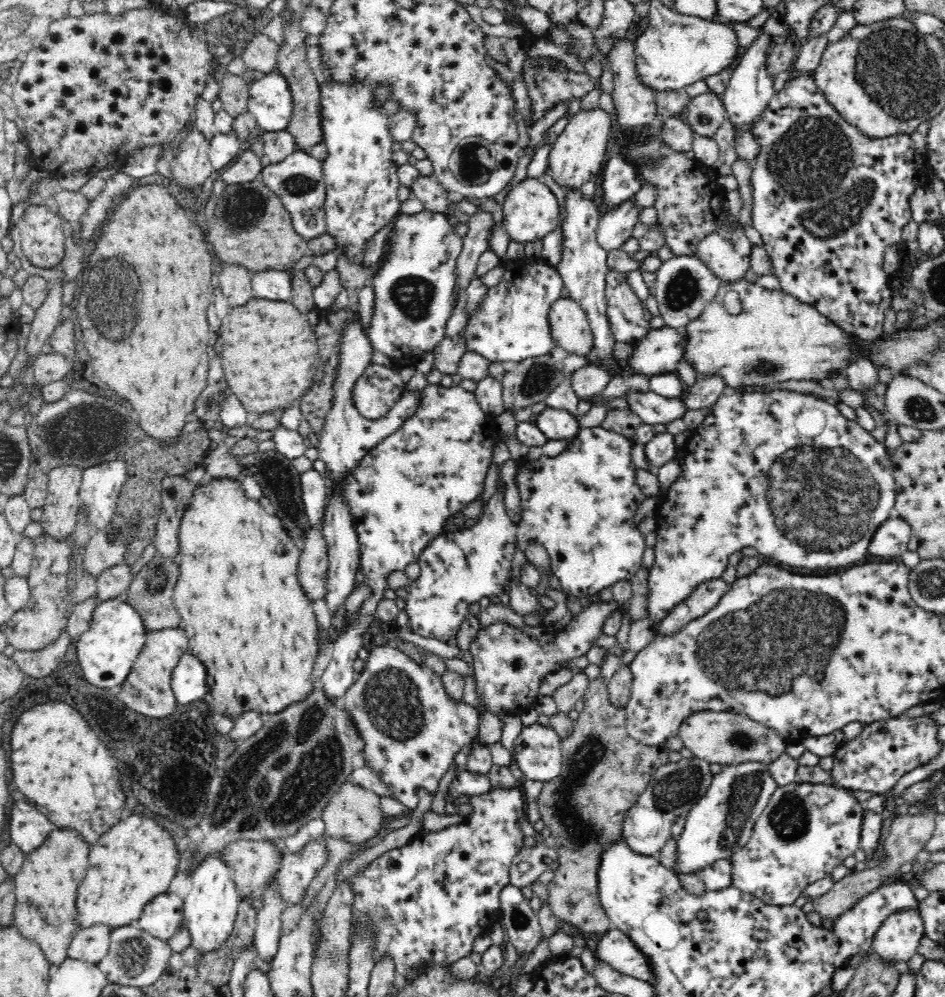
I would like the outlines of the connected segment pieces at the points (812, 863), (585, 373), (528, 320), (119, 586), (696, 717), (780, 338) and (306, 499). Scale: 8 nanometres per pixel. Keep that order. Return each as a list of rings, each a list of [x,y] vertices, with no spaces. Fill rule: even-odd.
[[[798,781],[779,786],[754,822],[746,846],[729,858],[732,885],[768,905],[794,905],[807,887],[831,876],[836,866],[861,847],[866,806],[867,802],[858,801],[850,789],[838,785]]]
[[[585,364],[571,376],[571,386],[579,399],[590,401],[606,389],[610,375],[601,366]]]
[[[541,259],[504,260],[504,274],[498,284],[487,290],[475,315],[469,316],[465,330],[465,347],[491,362],[522,362],[526,358],[550,354],[555,347],[551,339],[548,314],[554,300],[560,298],[564,281],[557,269]]]
[[[121,562],[119,565],[103,570],[96,580],[96,595],[100,600],[117,599],[122,592],[126,592],[134,577],[130,565]]]
[[[701,710],[693,712],[682,722],[677,734],[694,757],[712,764],[737,765],[756,761],[770,764],[785,752],[788,742],[776,730],[732,711]]]
[[[746,279],[723,283],[716,296],[705,306],[703,313],[690,322],[684,331],[684,360],[692,364],[699,378],[719,376],[728,391],[749,390],[749,386],[758,386],[762,391],[772,391],[773,384],[786,380],[824,381],[833,371],[844,373],[855,352],[854,337],[820,314],[816,307],[800,302],[782,290],[769,290]],[[730,290],[738,292],[741,304],[738,314],[730,314],[724,306],[724,295]]]
[[[311,469],[300,475],[301,499],[309,524],[317,526],[325,516],[326,484],[318,470]]]

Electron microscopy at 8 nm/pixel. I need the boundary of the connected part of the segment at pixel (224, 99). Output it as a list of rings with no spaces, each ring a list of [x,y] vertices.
[[[226,71],[220,82],[220,94],[222,108],[235,118],[238,114],[247,111],[250,80],[243,75],[236,75]]]

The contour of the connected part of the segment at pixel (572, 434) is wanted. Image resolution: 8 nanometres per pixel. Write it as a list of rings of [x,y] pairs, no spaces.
[[[549,408],[538,414],[535,426],[549,440],[572,441],[581,430],[579,421],[568,410]]]

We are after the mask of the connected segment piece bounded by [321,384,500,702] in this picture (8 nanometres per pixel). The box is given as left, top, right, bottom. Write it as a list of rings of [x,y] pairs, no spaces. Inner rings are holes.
[[[428,384],[422,390],[422,398],[416,412],[404,422],[404,426],[370,450],[360,462],[360,466],[341,480],[341,497],[349,506],[360,543],[359,568],[366,577],[365,582],[371,590],[371,595],[362,602],[352,626],[334,642],[332,658],[321,679],[322,691],[328,699],[342,702],[345,692],[356,680],[352,666],[358,656],[358,650],[364,645],[362,636],[368,632],[374,620],[377,620],[376,606],[384,599],[384,591],[388,590],[388,574],[403,572],[408,564],[417,562],[426,546],[445,534],[444,527],[448,518],[459,510],[476,505],[482,495],[484,479],[493,463],[494,446],[500,442],[500,434],[488,434],[484,430],[488,422],[486,414],[482,412],[474,393],[459,386]]]

